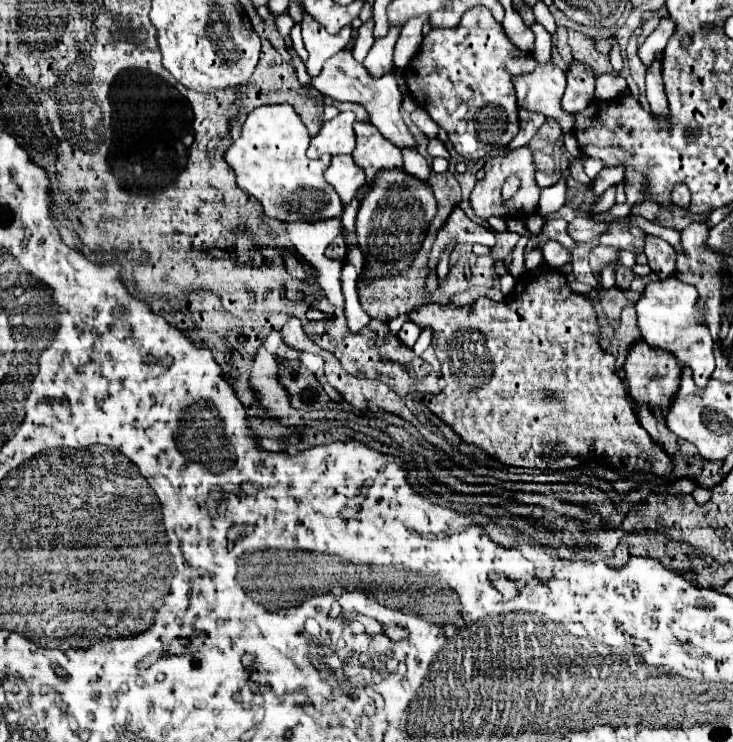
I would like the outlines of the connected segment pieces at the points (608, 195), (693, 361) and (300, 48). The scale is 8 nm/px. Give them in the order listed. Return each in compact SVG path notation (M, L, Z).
M612 186L602 194L602 198L600 198L600 202L592 208L592 212L594 214L598 214L598 212L606 212L606 210L610 210L612 206L615 204L615 198L616 198L616 188L615 186Z
M678 278L650 282L646 292L636 302L636 318L642 340L658 350L670 352L680 366L688 366L692 370L692 378L696 386L704 388L714 372L714 354L712 354L712 336L706 324L702 324L702 310L696 308L698 294L690 284L680 282Z
M295 24L293 26L290 36L293 41L294 49L296 50L296 52L298 53L304 64L306 64L308 60L308 52L304 48L300 24Z

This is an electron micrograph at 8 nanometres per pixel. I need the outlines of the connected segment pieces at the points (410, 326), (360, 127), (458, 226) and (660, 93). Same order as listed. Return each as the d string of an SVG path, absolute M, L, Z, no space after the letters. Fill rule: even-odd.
M406 322L406 324L402 326L402 330L398 332L398 340L400 340L406 348L412 348L414 342L418 340L418 336L420 336L420 328L418 328L414 322Z
M356 122L354 124L356 134L356 148L352 152L352 160L356 166L360 166L366 174L366 184L356 192L358 202L368 194L372 188L374 176L380 170L392 170L392 168L404 168L402 152L392 146L372 124Z
M454 208L448 222L440 228L440 234L436 236L436 244L430 252L430 270L436 270L440 252L451 241L484 244L488 248L492 248L496 244L496 238L488 228L472 222L460 208Z
M654 60L654 64L648 68L646 74L646 98L650 102L650 112L654 116L668 116L668 100L664 94L664 84L662 84L662 70L660 62Z

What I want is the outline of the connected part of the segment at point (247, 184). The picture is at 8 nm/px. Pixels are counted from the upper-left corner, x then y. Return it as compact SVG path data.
M290 104L258 106L246 116L246 120L242 124L242 132L240 132L238 140L234 140L228 146L224 160L234 170L238 188L244 194L248 194L252 200L256 200L262 206L266 216L278 218L284 222L318 222L318 220L336 218L344 212L344 206L342 206L336 190L324 180L324 170L328 168L330 158L322 156L318 160L310 160L306 156L308 142L310 142L308 130Z

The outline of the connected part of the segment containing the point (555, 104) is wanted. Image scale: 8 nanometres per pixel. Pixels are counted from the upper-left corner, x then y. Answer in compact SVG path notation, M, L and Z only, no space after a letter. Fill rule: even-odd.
M552 62L538 64L532 74L514 78L518 106L544 116L554 116L566 132L574 128L574 118L568 116L562 106L562 94L566 90L566 74Z

